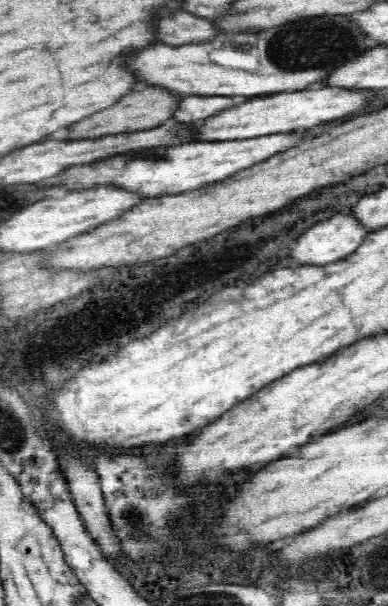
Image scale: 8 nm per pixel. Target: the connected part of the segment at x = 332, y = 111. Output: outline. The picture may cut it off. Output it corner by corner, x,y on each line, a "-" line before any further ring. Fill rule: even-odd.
323,86
302,91
288,91
270,96
270,98
248,100
242,106
230,108
222,114
208,118
200,126
196,140
244,140
244,138
278,134
278,132
306,130
306,128
314,128
314,126
322,124
322,122
330,122
330,120
348,116
368,104
370,104
370,98
364,96
362,90

